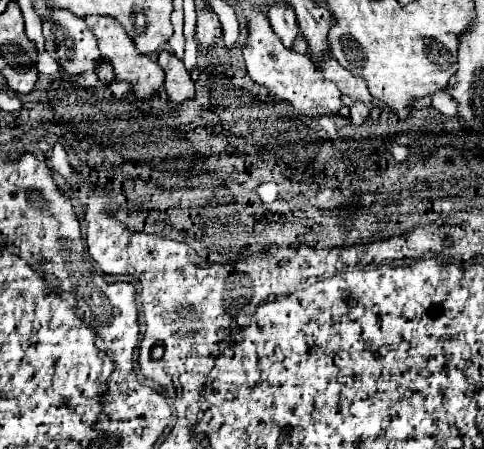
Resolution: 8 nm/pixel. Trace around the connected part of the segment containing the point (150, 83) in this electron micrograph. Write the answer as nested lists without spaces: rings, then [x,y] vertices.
[[[87,15],[85,17],[85,23],[93,31],[93,35],[97,37],[97,45],[99,45],[101,57],[113,65],[113,71],[115,71],[117,81],[129,83],[131,85],[131,91],[141,101],[149,101],[153,95],[159,93],[159,89],[163,87],[163,79],[165,79],[163,69],[151,57],[143,57],[143,55],[135,53],[135,45],[131,45],[131,37],[127,37],[123,33],[123,29],[119,29],[119,25],[115,25],[115,21],[111,21],[111,17]]]

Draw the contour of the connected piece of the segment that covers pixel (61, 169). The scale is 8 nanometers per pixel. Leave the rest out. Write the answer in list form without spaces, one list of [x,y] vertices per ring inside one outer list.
[[[57,143],[57,145],[53,147],[53,151],[51,151],[51,165],[53,165],[53,169],[55,169],[61,177],[73,175],[71,165],[67,163],[67,151],[63,149],[61,143]]]

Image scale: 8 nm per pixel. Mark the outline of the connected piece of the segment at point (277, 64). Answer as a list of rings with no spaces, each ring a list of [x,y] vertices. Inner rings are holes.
[[[239,1],[235,5],[239,5],[249,19],[249,41],[247,41],[247,47],[243,49],[249,77],[257,85],[269,89],[269,93],[277,101],[291,103],[297,111],[301,111],[307,117],[339,115],[343,101],[341,101],[341,91],[337,89],[337,85],[331,81],[325,81],[325,77],[319,73],[319,69],[315,69],[315,65],[311,65],[311,61],[307,61],[305,55],[285,49],[283,43],[279,41],[279,37],[275,37],[275,31],[271,29],[271,25],[263,13],[259,13],[247,1]]]

